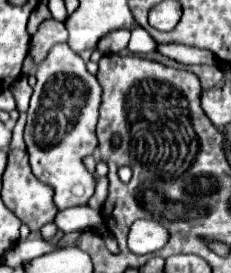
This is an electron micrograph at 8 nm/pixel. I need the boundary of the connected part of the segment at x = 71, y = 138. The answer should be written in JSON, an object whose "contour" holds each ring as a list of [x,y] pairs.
{"contour":[[[56,44],[50,50],[48,58],[38,66],[36,78],[38,78],[38,82],[34,86],[34,94],[32,94],[30,108],[28,108],[28,122],[26,122],[26,130],[24,130],[24,140],[26,140],[28,154],[30,154],[32,172],[34,172],[34,176],[40,178],[40,182],[54,188],[54,202],[56,202],[58,210],[86,204],[94,194],[94,178],[86,170],[82,160],[96,152],[96,144],[98,144],[96,122],[98,122],[102,88],[100,88],[96,76],[86,70],[86,62],[76,52],[72,52],[68,44]]]}

